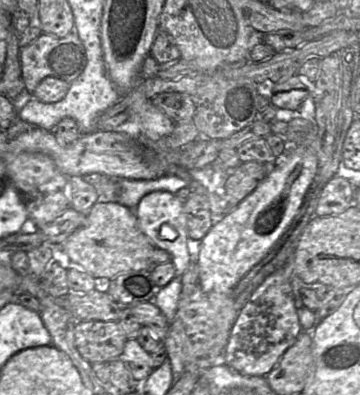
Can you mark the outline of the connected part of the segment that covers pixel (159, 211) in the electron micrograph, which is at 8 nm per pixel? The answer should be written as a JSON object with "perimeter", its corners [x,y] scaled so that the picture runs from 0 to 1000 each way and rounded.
{"perimeter":[[[422,484],[392,501],[375,524],[375,544],[392,585],[422,610],[431,625],[456,630],[472,643],[489,699],[503,699],[531,663],[519,625],[519,549],[508,514],[469,484]]]}

